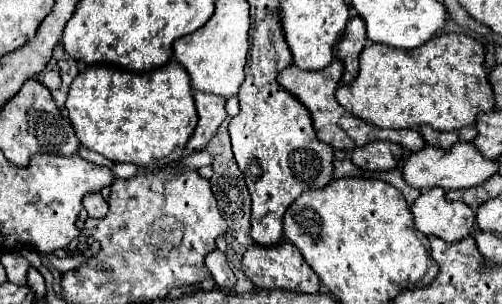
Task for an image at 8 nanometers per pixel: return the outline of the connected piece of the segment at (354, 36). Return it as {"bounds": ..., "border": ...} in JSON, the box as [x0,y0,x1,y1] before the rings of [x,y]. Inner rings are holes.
{"bounds":[335,17,367,85],"border":[[[361,17],[349,19],[347,29],[345,29],[345,33],[339,39],[337,49],[335,49],[335,55],[343,61],[343,67],[345,67],[341,83],[347,85],[357,77],[357,73],[359,73],[359,53],[365,45],[367,45],[365,23],[361,21]]]}

